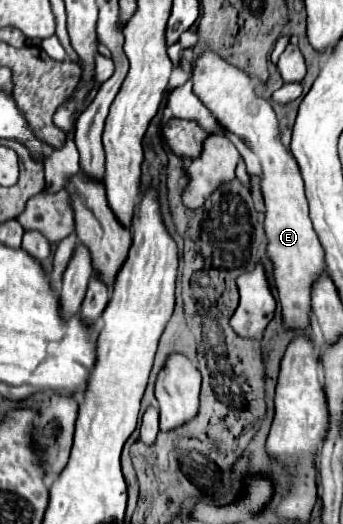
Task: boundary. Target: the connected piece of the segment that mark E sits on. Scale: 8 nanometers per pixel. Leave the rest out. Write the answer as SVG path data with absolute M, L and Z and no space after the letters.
M206 51L200 55L194 75L196 97L212 111L212 115L234 135L244 139L244 145L262 163L260 189L266 205L266 235L268 255L274 263L274 281L278 287L278 301L282 305L284 323L292 329L304 329L308 325L310 311L310 285L318 273L324 271L324 251L308 215L308 201L304 195L304 181L296 159L280 141L278 119L270 103L256 95L252 81L240 69L218 59L218 55Z

